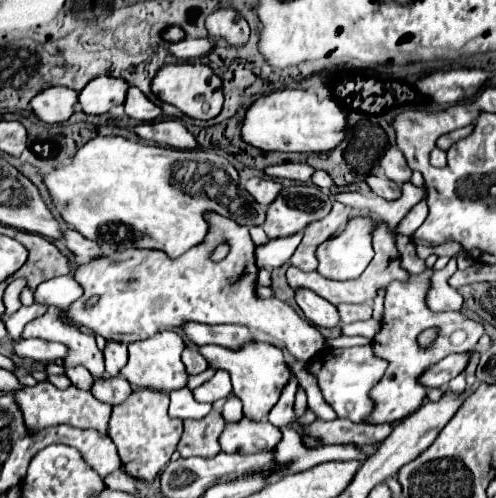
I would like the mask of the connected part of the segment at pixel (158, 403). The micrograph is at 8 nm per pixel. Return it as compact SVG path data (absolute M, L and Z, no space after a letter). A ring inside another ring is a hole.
M136 388L126 402L114 406L112 410L108 436L118 448L124 472L134 476L136 480L152 482L158 472L162 472L170 462L170 456L182 436L182 420L168 416L168 402L170 400L166 392Z

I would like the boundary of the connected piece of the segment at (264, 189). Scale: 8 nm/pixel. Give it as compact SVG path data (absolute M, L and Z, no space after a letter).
M250 178L246 182L246 190L254 196L254 200L258 204L268 206L268 204L272 204L272 200L276 200L282 186L272 178Z

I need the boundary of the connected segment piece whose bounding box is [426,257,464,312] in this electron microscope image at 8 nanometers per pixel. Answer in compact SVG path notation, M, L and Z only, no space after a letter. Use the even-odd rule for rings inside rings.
M450 258L450 262L432 274L432 288L428 288L426 304L434 312L448 312L448 310L460 310L462 308L462 296L458 290L448 286L448 278L456 272L456 258Z

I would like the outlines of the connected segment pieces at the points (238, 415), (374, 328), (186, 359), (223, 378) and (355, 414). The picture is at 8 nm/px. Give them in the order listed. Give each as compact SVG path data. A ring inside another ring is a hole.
M231 395L228 401L226 401L223 406L222 416L224 416L226 422L236 422L236 420L242 420L244 418L244 414L242 414L242 403L236 396Z
M370 318L364 322L352 322L348 326L344 324L340 328L342 328L342 334L346 334L346 336L364 336L368 340L374 340L374 336L380 332L380 322Z
M188 346L184 352L182 352L182 362L186 364L188 368L188 374L196 374L196 372L204 372L208 368L208 362L204 360L204 356L200 356L198 352L198 346Z
M218 370L208 382L204 382L198 388L194 388L194 398L198 402L216 402L216 400L228 396L230 392L232 392L232 384L230 384L228 372Z
M372 344L352 346L352 348L326 348L326 350L330 350L330 352L314 356L306 364L306 370L312 376L316 376L318 388L320 388L324 400L334 408L338 418L348 418L352 422L364 422L374 410L370 390L384 376L388 362L374 356Z

